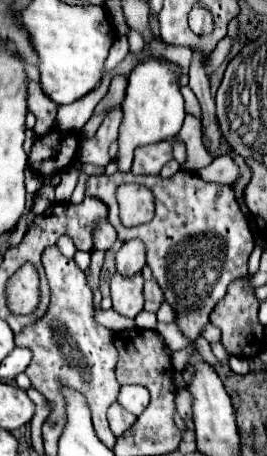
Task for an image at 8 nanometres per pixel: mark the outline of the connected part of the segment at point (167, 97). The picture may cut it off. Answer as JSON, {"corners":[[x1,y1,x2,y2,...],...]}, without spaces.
{"corners":[[157,57,145,61,143,65,137,65,129,75,127,95,123,101,123,123,119,127,119,153,117,153,119,171,123,173,131,171,131,157,135,147,157,141,171,141,179,133,183,119,185,119,183,97,179,93,179,85,175,73,171,71,171,65,161,63]]}

